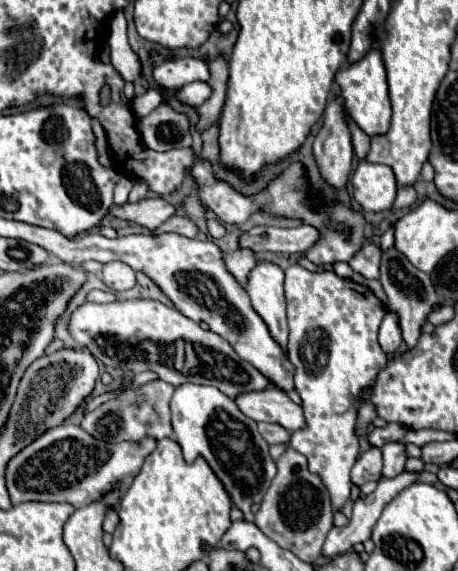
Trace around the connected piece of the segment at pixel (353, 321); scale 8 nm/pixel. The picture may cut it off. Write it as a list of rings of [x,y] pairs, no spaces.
[[[297,264],[285,270],[285,300],[287,300],[287,322],[289,342],[287,354],[295,366],[295,390],[303,398],[303,412],[307,428],[291,434],[289,446],[301,452],[309,460],[309,470],[323,478],[333,502],[333,510],[339,510],[351,492],[351,466],[359,454],[359,438],[355,434],[357,408],[363,404],[363,388],[373,386],[375,376],[387,364],[387,354],[381,350],[377,334],[383,320],[385,304],[363,284],[337,276],[333,270],[309,272]]]

